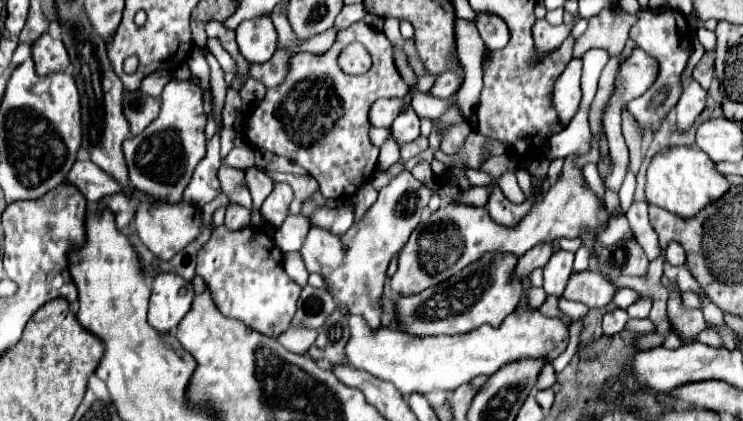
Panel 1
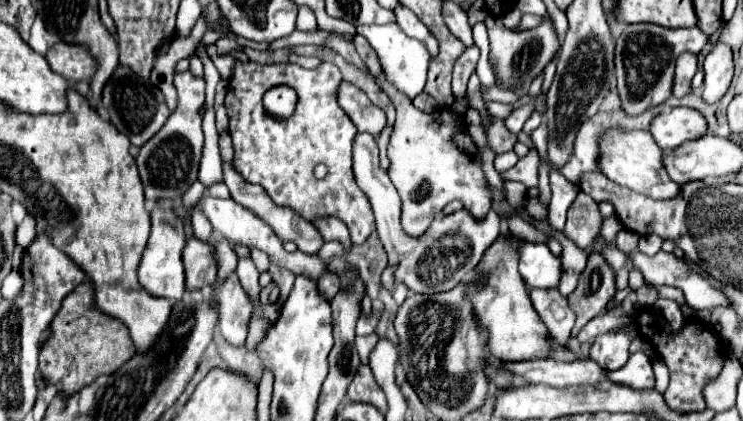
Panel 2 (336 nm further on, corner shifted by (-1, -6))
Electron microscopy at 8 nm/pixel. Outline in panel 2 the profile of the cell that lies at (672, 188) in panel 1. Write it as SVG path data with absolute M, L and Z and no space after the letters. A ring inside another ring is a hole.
M621 130L607 132L605 138L601 140L599 166L609 180L655 200L667 200L679 196L681 192L681 188L665 172L663 150L657 146L657 142L649 132L621 132Z

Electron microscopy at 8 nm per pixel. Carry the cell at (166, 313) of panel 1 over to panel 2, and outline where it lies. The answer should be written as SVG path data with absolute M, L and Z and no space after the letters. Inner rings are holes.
M157 208L151 214L153 220L153 228L151 228L151 236L147 242L147 248L143 252L143 260L139 266L139 282L141 286L155 298L169 298L169 300L181 300L185 294L185 270L183 270L183 262L181 262L181 250L185 246L185 232L183 232L183 224L177 224L177 220L173 220L173 210L161 210Z

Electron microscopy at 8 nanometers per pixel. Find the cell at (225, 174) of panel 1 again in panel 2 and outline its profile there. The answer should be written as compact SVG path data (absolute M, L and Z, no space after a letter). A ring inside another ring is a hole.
M249 248L249 252L251 252L251 260L255 262L255 266L257 266L257 270L259 270L259 272L263 272L263 270L267 270L267 268L269 268L269 258L267 258L267 254L265 254L263 250Z

